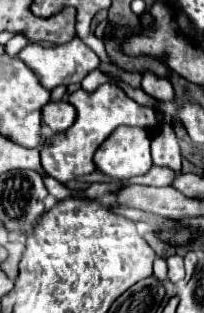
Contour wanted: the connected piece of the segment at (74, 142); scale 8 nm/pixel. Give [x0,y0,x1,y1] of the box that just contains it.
[41,84,159,184]

